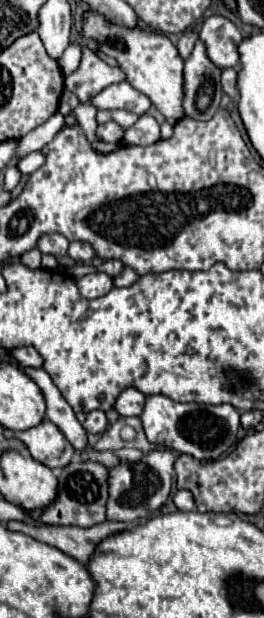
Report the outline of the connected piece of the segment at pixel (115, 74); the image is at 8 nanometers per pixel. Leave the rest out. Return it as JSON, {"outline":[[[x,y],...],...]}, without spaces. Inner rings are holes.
{"outline":[[[82,45],[82,61],[80,67],[66,77],[64,85],[72,91],[82,105],[90,105],[92,97],[106,89],[108,85],[126,81],[126,73],[120,67],[112,67],[110,63],[96,57],[86,45]]]}

